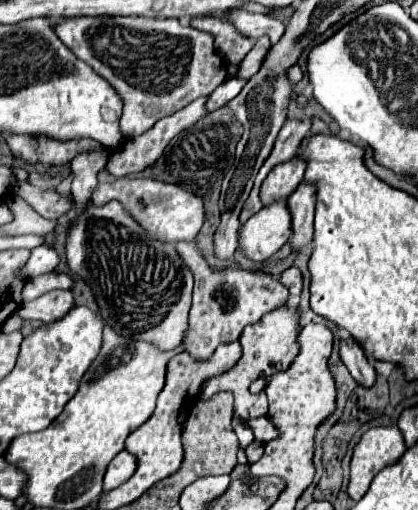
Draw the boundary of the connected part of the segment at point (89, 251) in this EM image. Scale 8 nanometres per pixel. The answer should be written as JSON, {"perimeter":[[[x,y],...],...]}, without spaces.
{"perimeter":[[[110,201],[102,207],[90,205],[76,219],[66,243],[66,257],[70,269],[92,287],[100,307],[100,317],[106,319],[106,323],[116,333],[150,341],[164,351],[176,349],[182,343],[188,329],[188,311],[192,305],[192,273],[172,243],[156,241],[156,237],[144,231],[118,201]]]}

